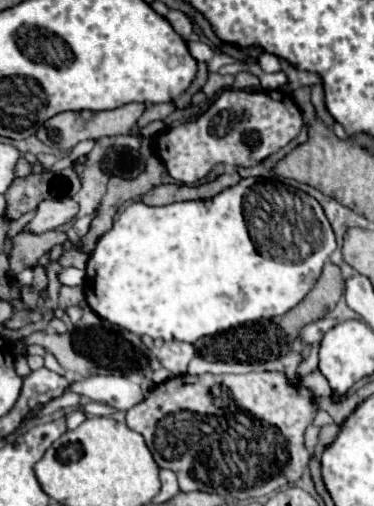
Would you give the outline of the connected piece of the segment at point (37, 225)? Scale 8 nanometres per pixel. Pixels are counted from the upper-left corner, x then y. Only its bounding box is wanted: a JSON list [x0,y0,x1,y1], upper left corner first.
[25,198,79,234]

